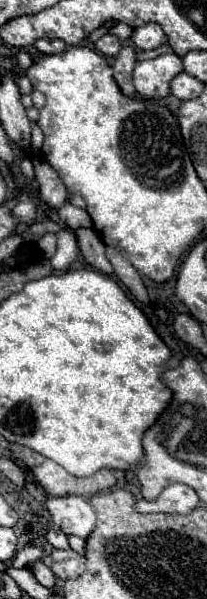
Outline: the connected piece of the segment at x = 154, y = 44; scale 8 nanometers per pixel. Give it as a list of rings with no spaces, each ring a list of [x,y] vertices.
[[[149,22],[149,24],[133,30],[131,42],[133,42],[139,50],[153,50],[153,48],[159,48],[161,44],[165,44],[165,42],[167,42],[167,36],[165,36],[165,32],[161,30],[159,24]]]

